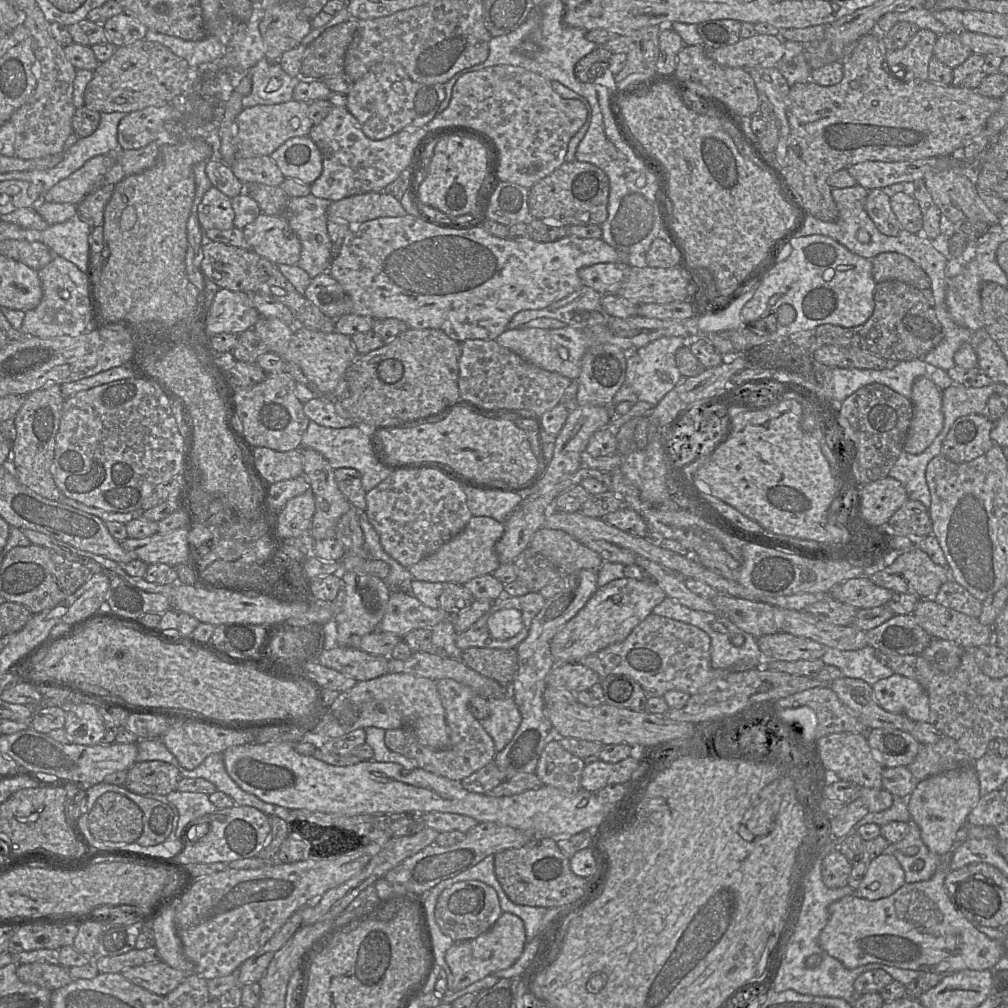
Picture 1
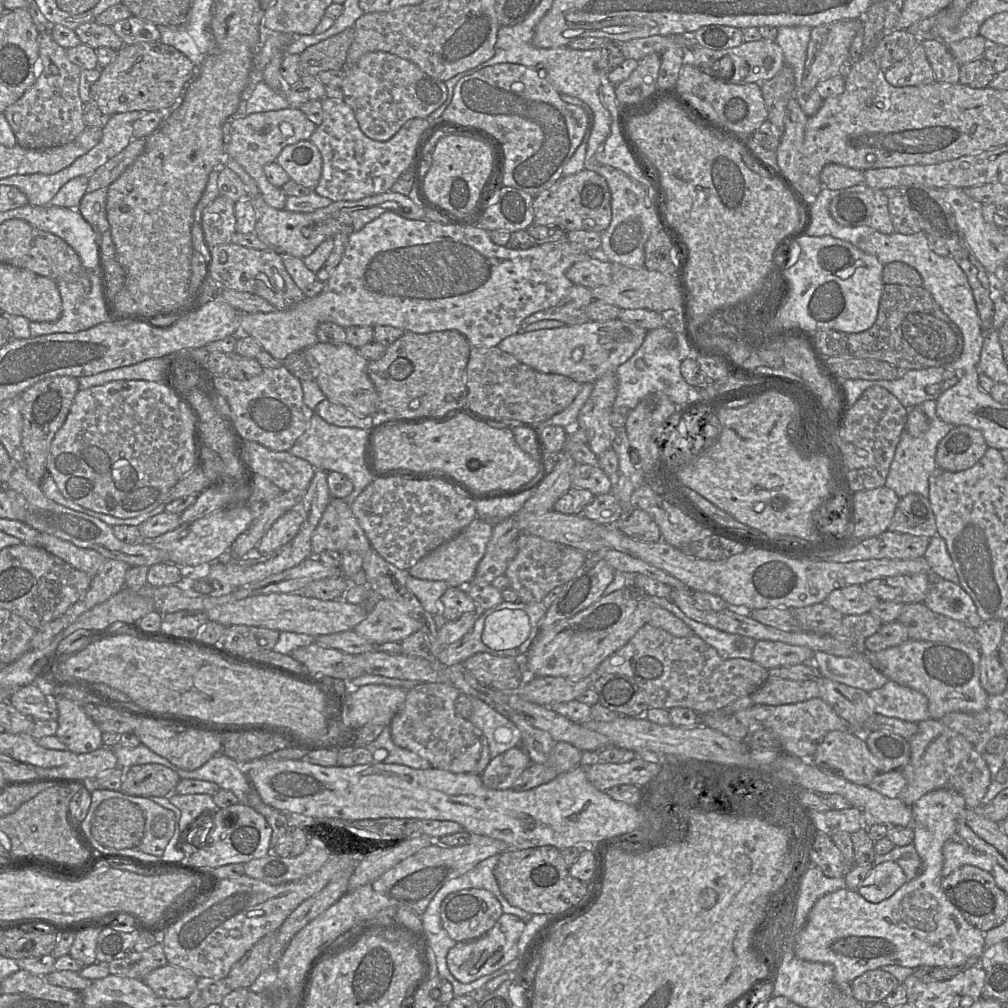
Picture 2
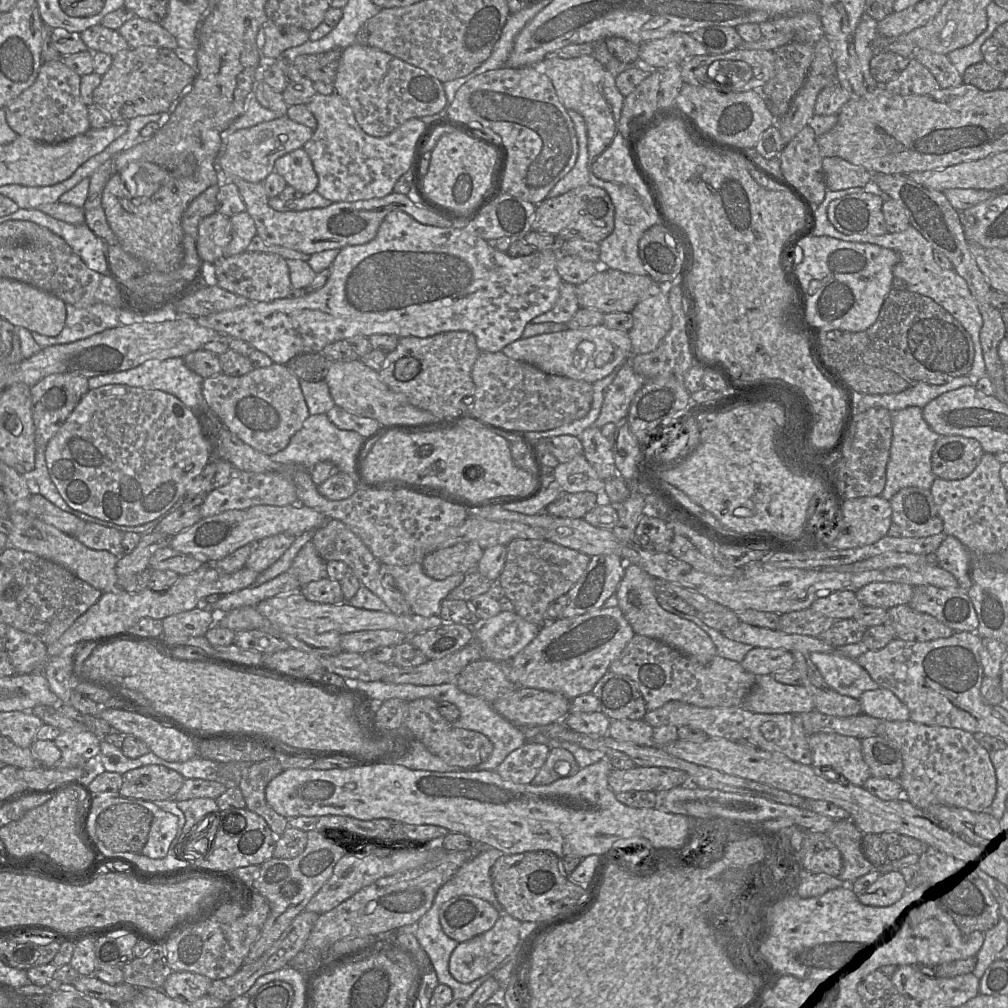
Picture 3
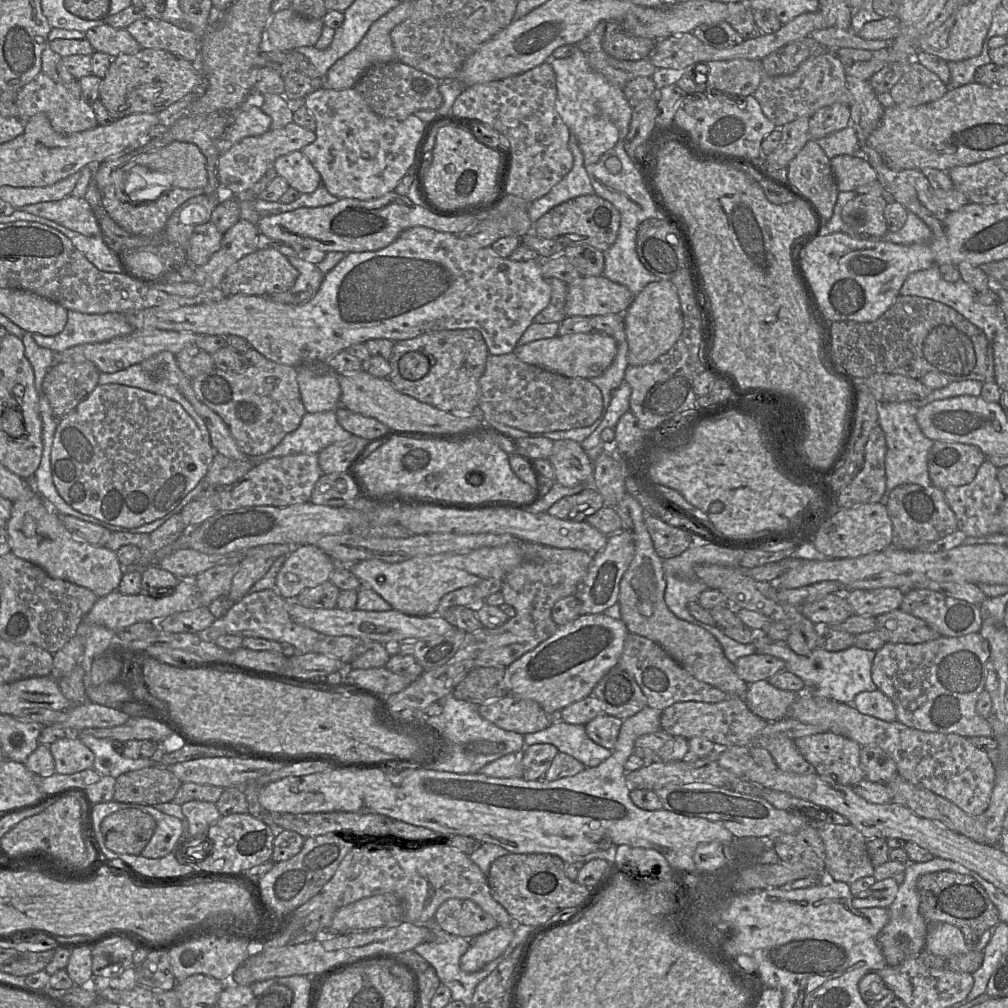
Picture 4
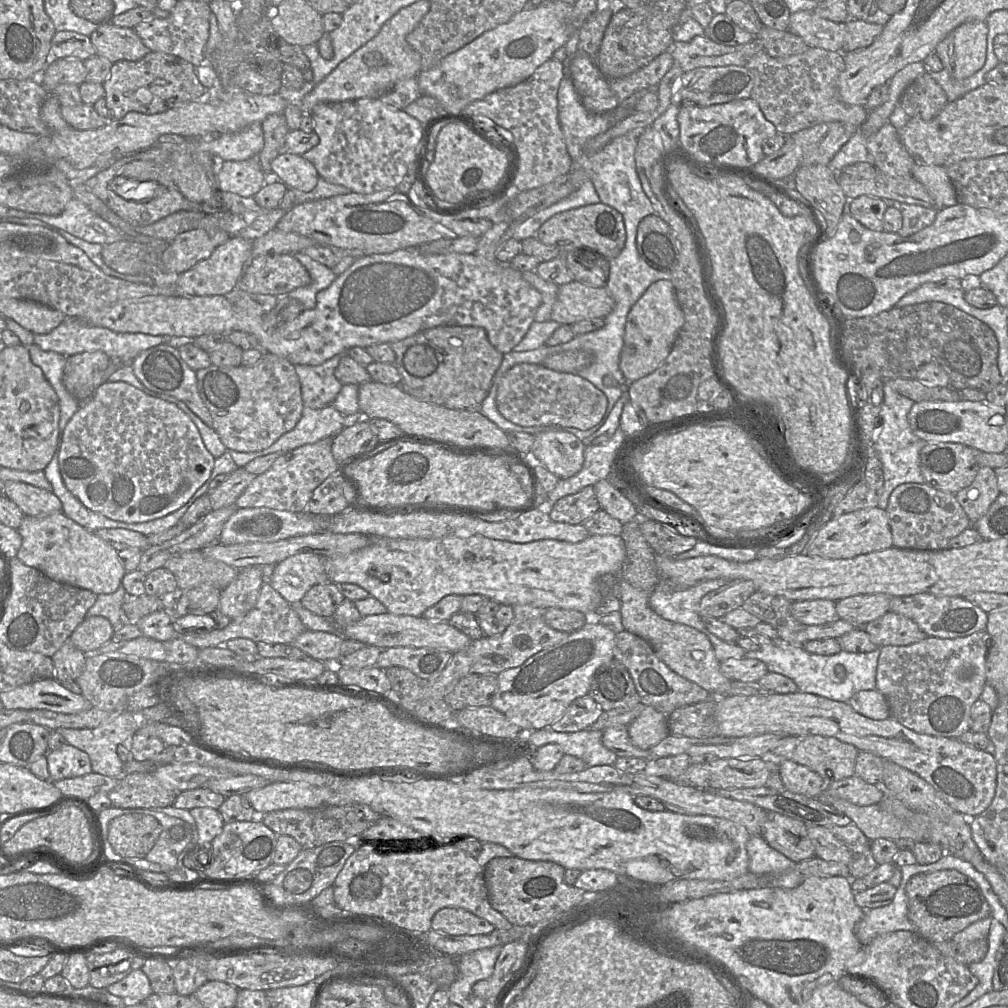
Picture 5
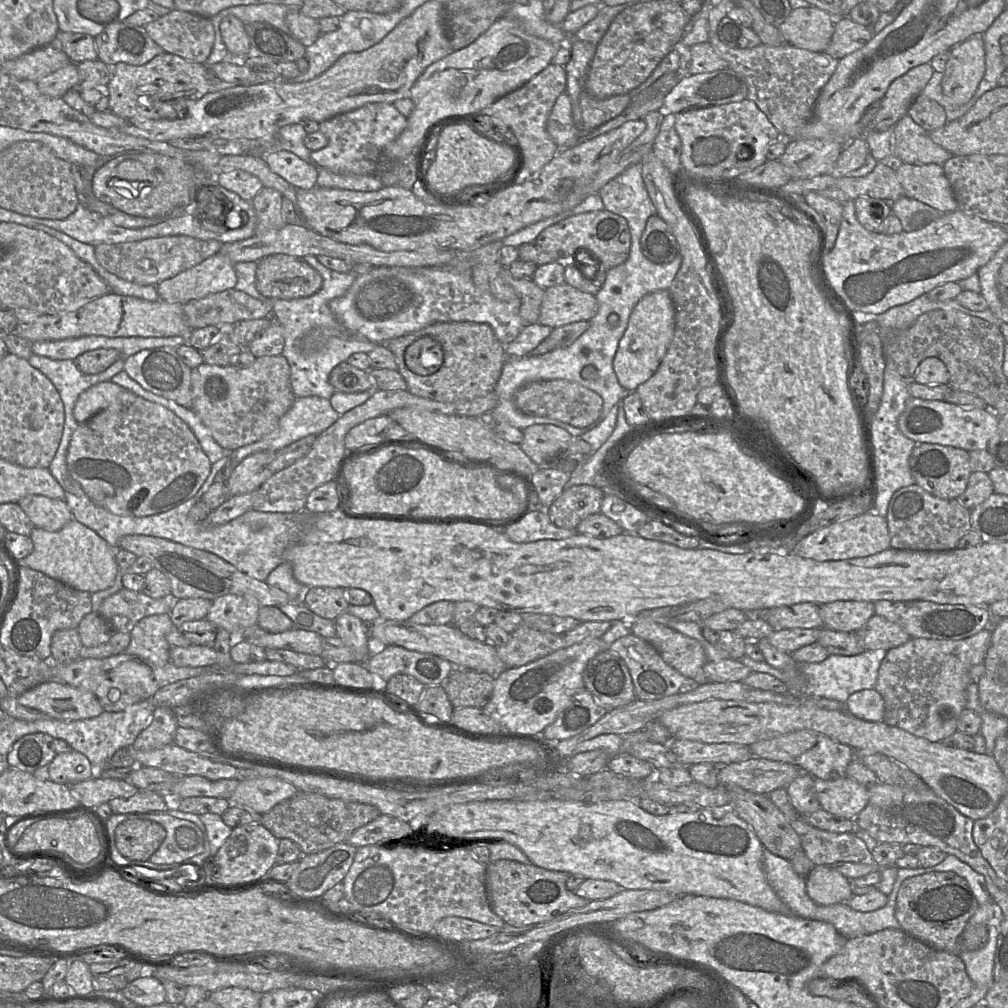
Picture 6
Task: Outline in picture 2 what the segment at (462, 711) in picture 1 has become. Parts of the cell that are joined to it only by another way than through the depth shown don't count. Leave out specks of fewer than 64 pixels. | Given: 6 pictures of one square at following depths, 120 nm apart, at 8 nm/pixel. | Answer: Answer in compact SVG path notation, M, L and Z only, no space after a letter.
M419 683L408 690L406 699L395 716L390 728L393 742L427 760L432 768L452 773L481 775L491 761L489 745L483 732L455 711L455 701L461 692L447 683Z

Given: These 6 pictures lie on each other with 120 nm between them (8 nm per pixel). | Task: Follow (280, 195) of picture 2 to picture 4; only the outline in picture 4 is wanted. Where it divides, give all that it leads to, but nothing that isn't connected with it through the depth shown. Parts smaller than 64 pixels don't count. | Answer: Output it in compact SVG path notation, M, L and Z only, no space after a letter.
M292 122L280 129L269 129L257 137L247 137L231 145L219 156L218 170L218 203L224 196L242 197L257 183L266 171L273 167L275 160L294 151L302 150L316 139L314 131L307 130Z

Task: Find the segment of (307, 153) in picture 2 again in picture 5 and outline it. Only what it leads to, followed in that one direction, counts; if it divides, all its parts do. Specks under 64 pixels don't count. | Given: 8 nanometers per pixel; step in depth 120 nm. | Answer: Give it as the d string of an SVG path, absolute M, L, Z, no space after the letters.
M281 153L271 163L275 179L294 191L310 192L319 180L317 169L302 155Z

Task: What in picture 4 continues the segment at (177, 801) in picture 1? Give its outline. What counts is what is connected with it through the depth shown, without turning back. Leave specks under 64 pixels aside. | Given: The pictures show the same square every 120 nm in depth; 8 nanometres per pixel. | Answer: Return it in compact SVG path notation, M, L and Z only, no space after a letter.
M192 800L181 805L182 812L187 818L189 842L192 845L201 843L207 837L208 829L221 817L215 803Z

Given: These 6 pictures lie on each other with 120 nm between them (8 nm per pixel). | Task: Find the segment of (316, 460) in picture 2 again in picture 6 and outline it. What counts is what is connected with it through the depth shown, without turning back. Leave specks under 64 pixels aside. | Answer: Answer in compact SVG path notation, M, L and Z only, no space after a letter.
M318 396L297 397L290 409L281 417L277 427L267 436L252 444L243 446L229 452L230 459L234 464L240 463L249 455L257 452L277 452L306 436L318 435L333 425L340 415L332 408L329 399Z

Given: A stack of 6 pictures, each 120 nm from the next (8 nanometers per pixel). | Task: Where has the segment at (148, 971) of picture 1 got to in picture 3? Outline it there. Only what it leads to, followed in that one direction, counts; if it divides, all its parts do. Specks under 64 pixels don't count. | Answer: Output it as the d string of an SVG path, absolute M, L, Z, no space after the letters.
M174 972L166 978L162 991L180 1002L193 1002L207 995L212 980L194 972Z

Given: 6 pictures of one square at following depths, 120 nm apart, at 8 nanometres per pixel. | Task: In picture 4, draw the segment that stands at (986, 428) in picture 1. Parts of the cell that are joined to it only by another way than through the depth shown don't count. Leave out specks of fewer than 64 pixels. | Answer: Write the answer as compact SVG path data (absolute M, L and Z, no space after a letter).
M934 441L928 455L932 485L945 490L971 483L986 455L975 445Z

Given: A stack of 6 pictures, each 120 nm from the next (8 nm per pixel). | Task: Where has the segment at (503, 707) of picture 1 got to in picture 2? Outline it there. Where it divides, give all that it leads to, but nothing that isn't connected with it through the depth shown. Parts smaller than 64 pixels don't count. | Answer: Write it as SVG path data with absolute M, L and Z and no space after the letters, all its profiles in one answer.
M471 698L471 704L473 712L469 721L479 728L487 738L491 759L513 747L521 747L521 733L509 719L479 699Z

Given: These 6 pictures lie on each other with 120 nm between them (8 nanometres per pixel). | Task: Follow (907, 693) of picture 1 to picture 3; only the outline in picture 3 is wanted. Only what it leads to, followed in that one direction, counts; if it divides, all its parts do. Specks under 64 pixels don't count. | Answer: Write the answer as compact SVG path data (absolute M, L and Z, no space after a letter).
M886 688L865 691L858 700L862 712L874 718L887 721L907 721L910 718L908 707Z

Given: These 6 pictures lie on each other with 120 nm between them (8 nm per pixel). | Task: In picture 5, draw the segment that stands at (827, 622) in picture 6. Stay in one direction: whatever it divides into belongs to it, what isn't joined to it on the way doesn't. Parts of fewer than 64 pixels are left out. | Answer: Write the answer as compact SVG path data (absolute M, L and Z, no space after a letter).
M884 593L855 595L836 601L838 617L862 628L890 611L893 596Z

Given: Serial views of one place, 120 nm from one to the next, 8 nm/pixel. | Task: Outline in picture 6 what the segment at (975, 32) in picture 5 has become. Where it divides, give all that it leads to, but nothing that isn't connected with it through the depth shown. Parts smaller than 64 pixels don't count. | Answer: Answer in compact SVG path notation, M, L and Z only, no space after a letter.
M975 35L949 50L943 72L942 91L952 104L963 105L975 94L985 73L985 45L982 35Z

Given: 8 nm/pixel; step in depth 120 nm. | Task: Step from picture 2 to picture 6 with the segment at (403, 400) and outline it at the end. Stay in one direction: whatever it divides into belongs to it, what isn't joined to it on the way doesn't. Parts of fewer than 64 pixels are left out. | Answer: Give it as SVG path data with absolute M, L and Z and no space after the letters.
M470 321L435 323L394 338L386 345L395 356L407 391L438 402L470 401L493 392L507 361L506 346L498 340L491 326Z

